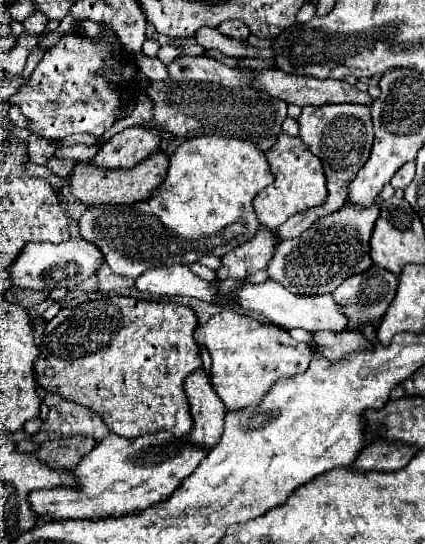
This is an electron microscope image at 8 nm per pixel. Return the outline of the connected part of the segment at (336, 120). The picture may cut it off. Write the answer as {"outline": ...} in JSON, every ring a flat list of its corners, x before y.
{"outline":[[366,105,302,107,302,113,298,117,298,125,300,125,300,139,302,139,302,143,306,143,306,147,314,155,318,155,318,159,324,165,328,197,326,197,326,203,322,207,314,207,310,211,302,211,302,213,290,217,282,227,278,227,276,233,278,233,280,239,298,237,316,219,338,211,346,203,348,183,350,183,350,179,354,179,358,169,368,161,368,155,370,155,370,149,372,149,372,139,374,139,370,107,366,107]]}

